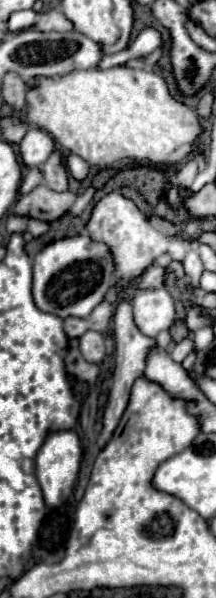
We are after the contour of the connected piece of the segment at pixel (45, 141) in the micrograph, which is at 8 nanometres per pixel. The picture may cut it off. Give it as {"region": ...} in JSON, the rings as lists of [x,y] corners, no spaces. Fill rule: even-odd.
{"region":[[[29,129],[19,145],[19,155],[27,167],[33,167],[33,165],[43,165],[47,157],[53,153],[53,149],[55,143],[45,131]]]}

